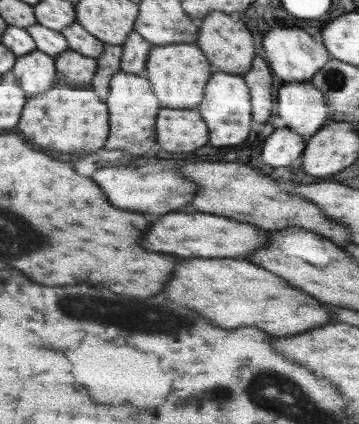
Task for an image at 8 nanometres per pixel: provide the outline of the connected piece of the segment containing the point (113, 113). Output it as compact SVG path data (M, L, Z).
M118 71L110 83L110 93L104 100L109 109L110 142L106 142L106 150L123 150L130 154L144 154L156 144L157 132L154 132L156 114L160 110L153 83L143 74L130 74Z

